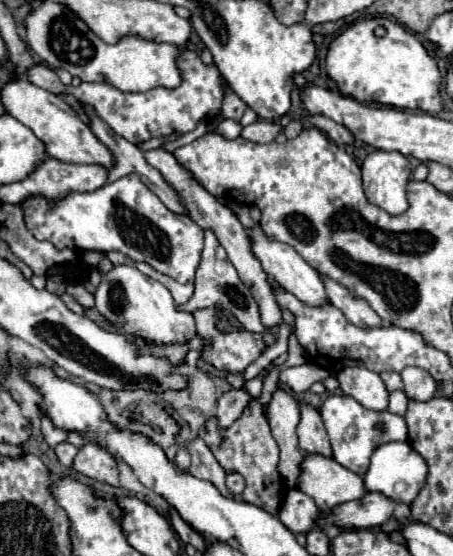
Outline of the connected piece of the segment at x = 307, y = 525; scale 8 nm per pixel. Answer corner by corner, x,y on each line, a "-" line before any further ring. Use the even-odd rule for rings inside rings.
289,489
279,519
293,533
307,533
313,529
313,517
317,517
317,513
319,509
309,495
301,493
299,489

